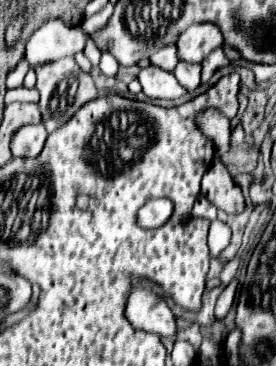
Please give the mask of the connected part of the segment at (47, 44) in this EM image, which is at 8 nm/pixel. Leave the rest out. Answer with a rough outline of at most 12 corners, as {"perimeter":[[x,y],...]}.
{"perimeter":[[60,18],[44,22],[26,42],[30,66],[84,50],[82,30]]}

